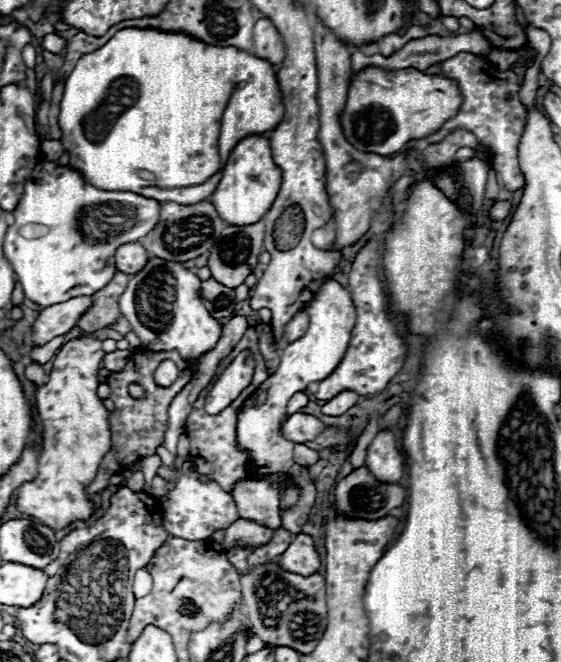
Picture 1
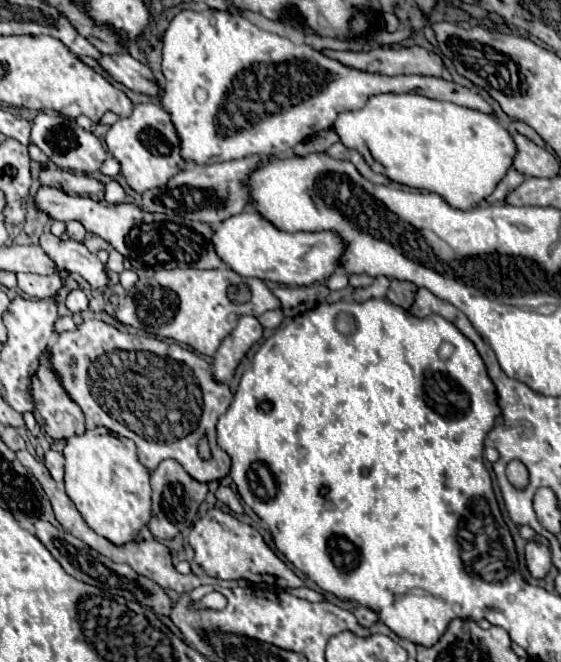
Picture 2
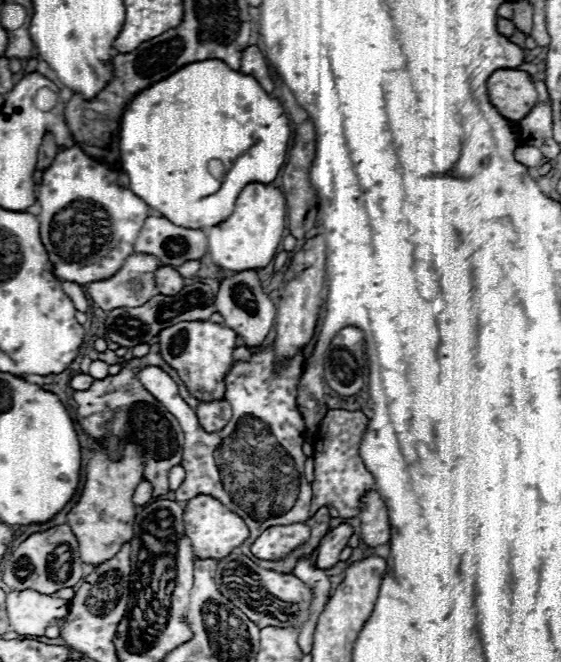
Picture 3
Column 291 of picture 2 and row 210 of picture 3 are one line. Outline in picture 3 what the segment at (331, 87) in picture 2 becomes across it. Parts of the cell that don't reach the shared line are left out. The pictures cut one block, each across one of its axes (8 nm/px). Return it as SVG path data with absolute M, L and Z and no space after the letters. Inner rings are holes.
M78 146L56 154L54 162L42 172L42 182L36 186L35 194L36 202L26 211L38 214L39 206L42 208L38 214L40 240L52 262L52 272L60 280L72 278L72 268L88 266L104 258L116 244L134 244L144 220L158 214L128 188L118 186L118 170L90 158Z

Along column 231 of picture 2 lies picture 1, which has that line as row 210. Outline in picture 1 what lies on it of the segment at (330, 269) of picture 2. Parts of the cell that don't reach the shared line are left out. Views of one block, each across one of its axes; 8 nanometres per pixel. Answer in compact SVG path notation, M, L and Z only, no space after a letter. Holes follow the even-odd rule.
M252 134L242 138L230 152L230 158L222 170L222 180L218 182L214 194L210 196L210 202L216 206L218 214L226 222L254 224L272 206L272 200L276 198L280 184L282 184L282 172L272 160L268 138L262 134Z

